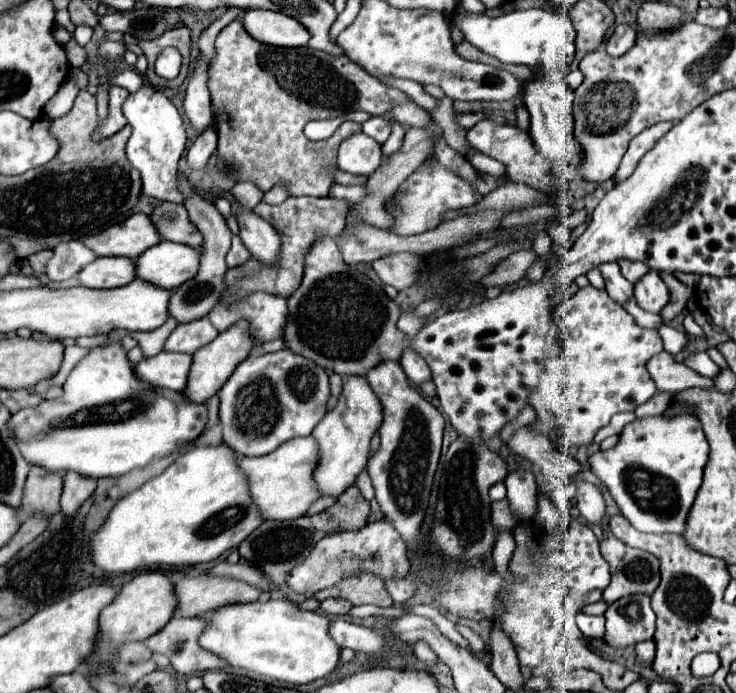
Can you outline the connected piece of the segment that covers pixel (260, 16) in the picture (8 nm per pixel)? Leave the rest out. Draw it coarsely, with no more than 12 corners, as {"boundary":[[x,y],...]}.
{"boundary":[[249,9],[243,25],[257,41],[303,47],[309,31],[277,11]]}

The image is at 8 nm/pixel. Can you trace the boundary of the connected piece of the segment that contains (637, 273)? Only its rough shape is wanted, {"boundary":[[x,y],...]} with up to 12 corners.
{"boundary":[[619,261],[629,283],[637,283],[649,269],[645,263]]}

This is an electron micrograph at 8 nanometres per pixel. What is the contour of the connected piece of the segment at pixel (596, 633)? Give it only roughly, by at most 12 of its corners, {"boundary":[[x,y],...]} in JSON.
{"boundary":[[577,615],[577,627],[587,639],[601,639],[605,615]]}

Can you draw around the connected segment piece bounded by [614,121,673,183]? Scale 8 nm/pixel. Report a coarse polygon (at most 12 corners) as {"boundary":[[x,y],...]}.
{"boundary":[[655,123],[631,139],[615,181],[635,171],[639,159],[673,127]]}

